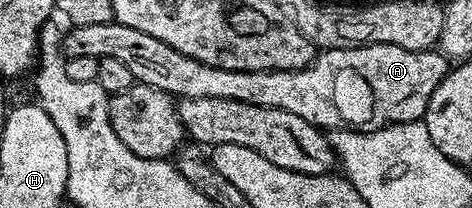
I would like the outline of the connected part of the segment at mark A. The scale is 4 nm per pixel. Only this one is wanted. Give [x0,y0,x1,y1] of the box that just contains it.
[61,21,449,131]

